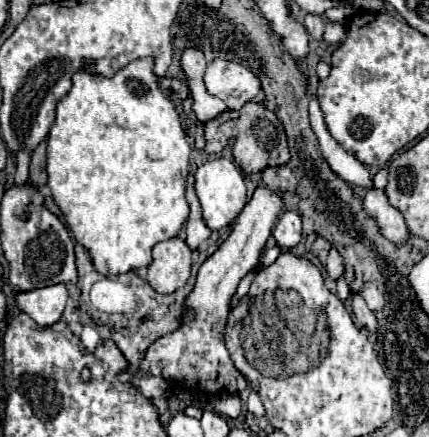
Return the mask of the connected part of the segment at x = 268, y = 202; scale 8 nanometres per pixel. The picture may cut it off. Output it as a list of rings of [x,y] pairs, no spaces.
[[[266,185],[256,187],[252,199],[236,217],[228,239],[198,269],[194,289],[188,293],[184,301],[188,309],[186,321],[178,327],[178,331],[172,331],[170,335],[162,335],[162,339],[156,339],[144,351],[138,367],[140,375],[162,377],[168,385],[198,389],[210,395],[220,395],[220,393],[234,395],[238,391],[236,381],[240,373],[236,371],[224,343],[224,323],[238,281],[258,263],[262,249],[272,233],[272,227],[276,219],[282,215],[282,207],[284,207],[282,193],[276,193]]]

